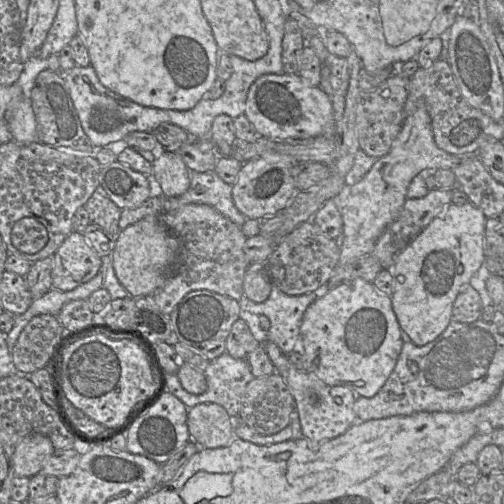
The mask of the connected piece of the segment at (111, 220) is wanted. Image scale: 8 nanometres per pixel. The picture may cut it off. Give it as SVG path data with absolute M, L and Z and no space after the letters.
M98 186L83 206L88 212L90 223L103 227L111 234L120 233L119 219L122 209Z

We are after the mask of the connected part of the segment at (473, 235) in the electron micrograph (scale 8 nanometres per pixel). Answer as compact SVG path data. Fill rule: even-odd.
M471 202L463 205L451 203L442 214L434 218L402 251L391 268L393 291L392 308L401 330L417 346L436 339L452 320L452 307L461 287L470 283L472 276L485 261L485 223L487 217Z

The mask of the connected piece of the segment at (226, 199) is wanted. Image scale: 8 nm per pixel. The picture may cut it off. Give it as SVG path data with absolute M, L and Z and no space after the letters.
M189 169L190 187L180 196L180 204L207 204L229 220L242 226L248 219L235 207L232 199L232 185L223 181L214 171L197 172Z

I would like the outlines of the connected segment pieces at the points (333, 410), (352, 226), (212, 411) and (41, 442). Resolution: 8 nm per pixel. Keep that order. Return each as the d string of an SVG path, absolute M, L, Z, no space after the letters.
M241 311L240 318L243 319L253 336L264 344L265 350L285 383L287 384L294 400L295 410L298 413L302 435L310 443L320 443L342 434L355 421L356 393L345 385L327 386L314 373L300 371L289 361L288 356L279 347L267 339L267 330L263 330L259 324L258 315L248 311Z
M425 106L418 107L413 114L407 116L389 152L377 159L360 181L353 185L345 184L333 198L343 220L343 242L338 263L326 283L327 289L344 283L344 266L372 253L379 237L400 213L408 198L408 187L417 174L433 172L439 168L453 169L462 158L436 145L431 118Z
M200 403L188 408L187 425L192 440L200 448L219 448L234 437L234 420L217 403Z
M31 434L24 437L14 448L15 476L31 478L38 474L54 450L51 439L44 434Z

